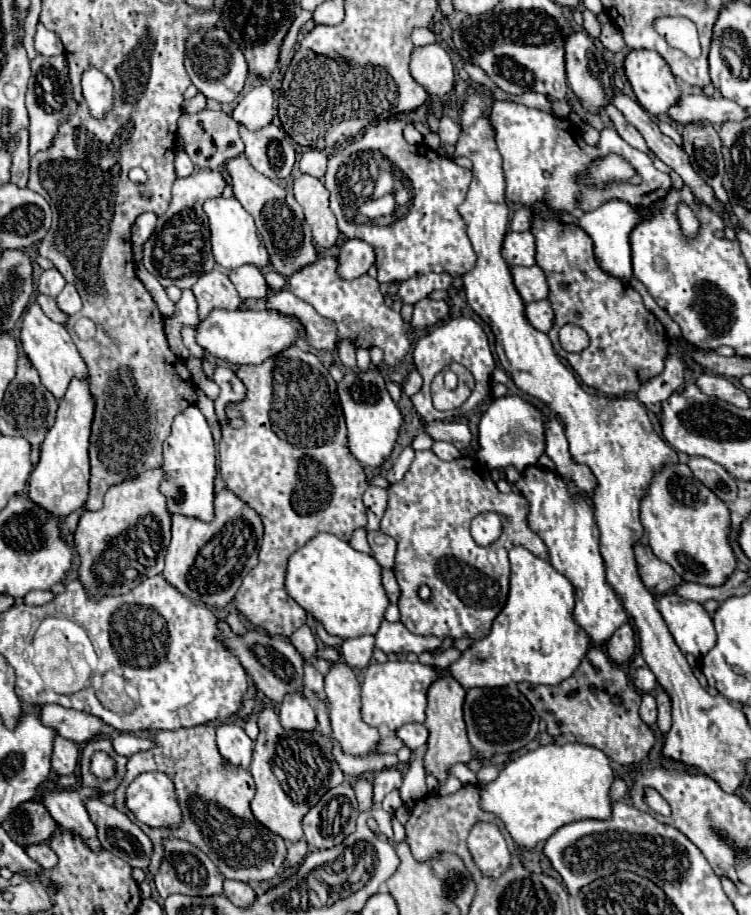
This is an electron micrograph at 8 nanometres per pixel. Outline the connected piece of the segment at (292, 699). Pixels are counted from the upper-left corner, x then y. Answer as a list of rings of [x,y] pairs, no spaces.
[[[287,694],[279,706],[279,722],[285,730],[315,732],[315,708],[307,702],[303,694]]]

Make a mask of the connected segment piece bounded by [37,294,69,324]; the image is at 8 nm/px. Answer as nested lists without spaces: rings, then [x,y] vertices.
[[[37,294],[37,304],[43,308],[43,312],[53,320],[53,322],[59,322],[59,324],[67,324],[67,316],[63,316],[63,312],[59,312],[57,304],[55,304],[55,298],[51,296],[45,296],[45,294]]]

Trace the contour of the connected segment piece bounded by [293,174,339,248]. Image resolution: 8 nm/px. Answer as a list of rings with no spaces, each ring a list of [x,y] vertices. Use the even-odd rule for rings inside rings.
[[[301,174],[293,182],[295,200],[301,204],[303,214],[311,226],[313,240],[319,248],[335,246],[339,238],[335,216],[329,208],[329,192],[321,180]]]

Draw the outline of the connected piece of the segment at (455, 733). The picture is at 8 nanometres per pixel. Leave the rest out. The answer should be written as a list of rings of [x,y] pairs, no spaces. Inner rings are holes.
[[[441,674],[439,680],[435,684],[431,684],[431,688],[427,692],[427,700],[429,700],[427,702],[427,720],[423,722],[423,726],[429,732],[429,740],[427,740],[427,752],[423,756],[423,764],[425,764],[427,774],[435,776],[439,780],[439,784],[445,784],[453,764],[457,764],[457,762],[467,764],[473,758],[473,748],[469,744],[465,722],[463,722],[465,690],[451,676]]]

